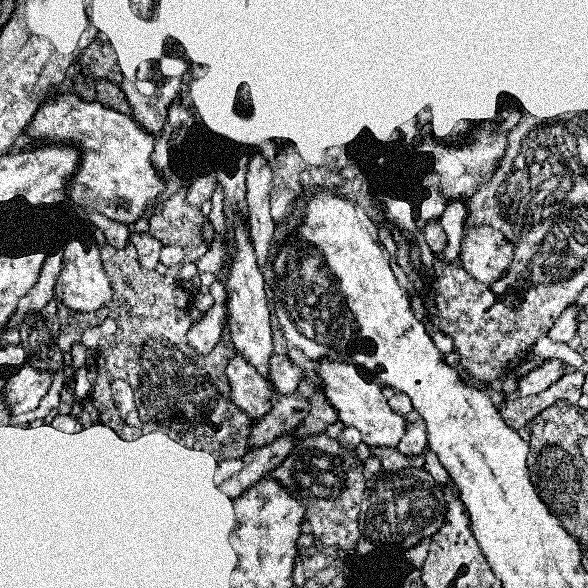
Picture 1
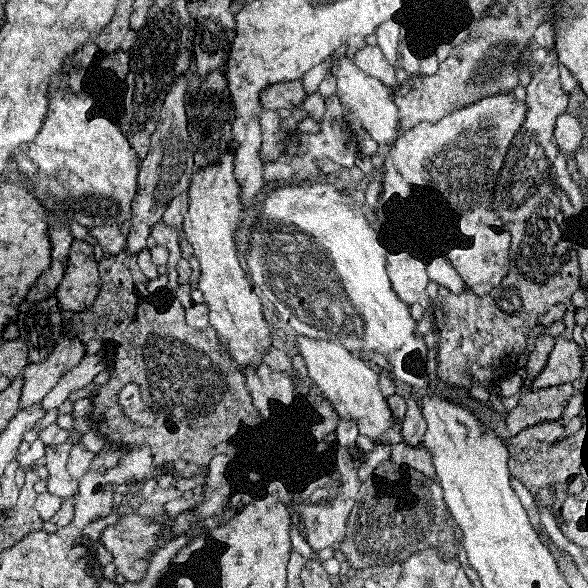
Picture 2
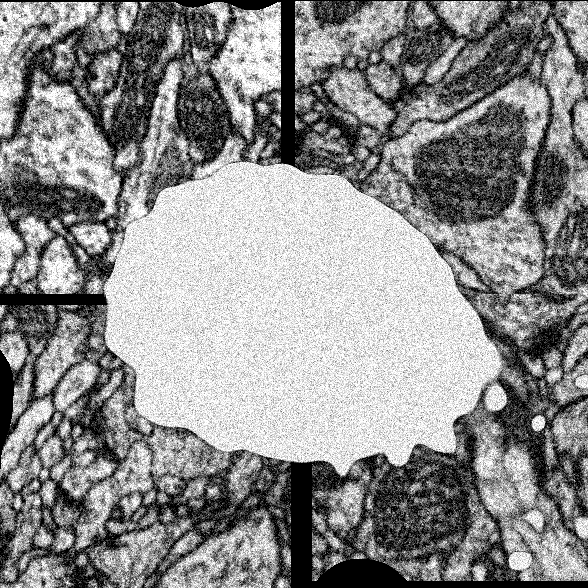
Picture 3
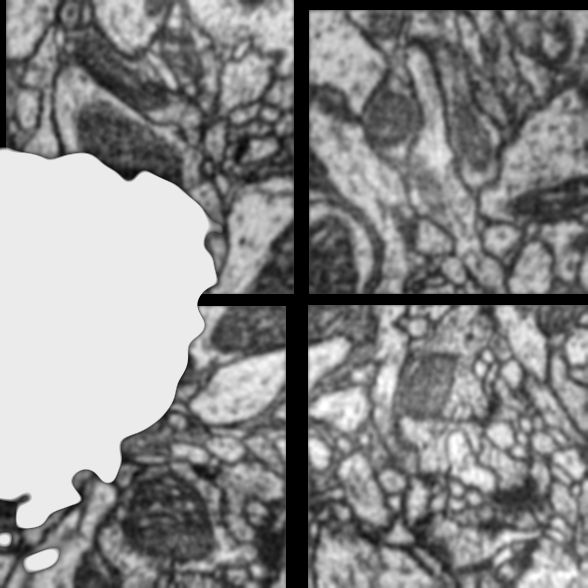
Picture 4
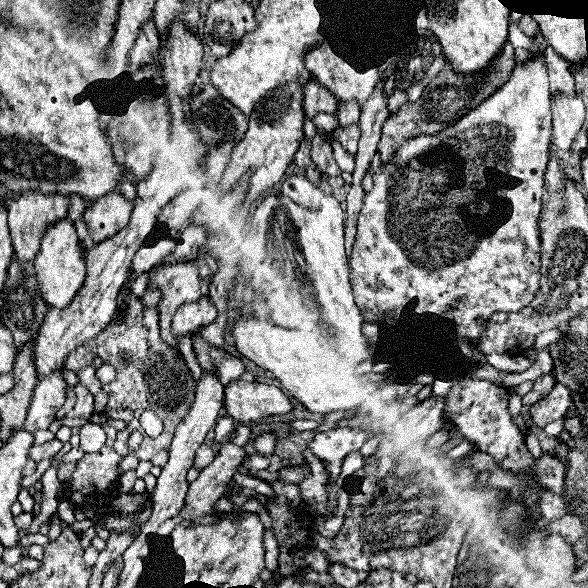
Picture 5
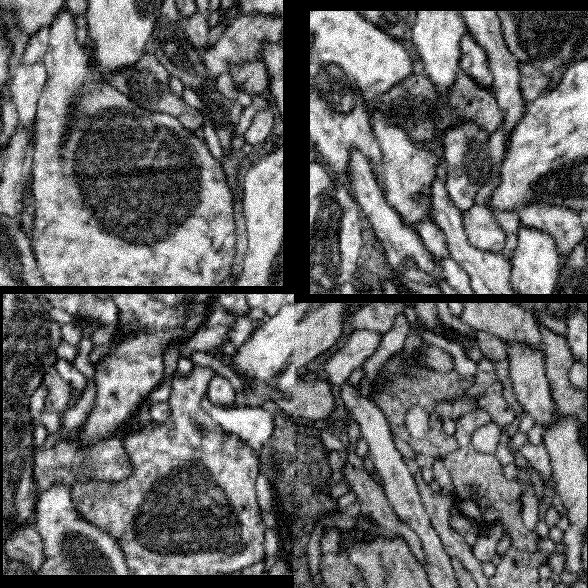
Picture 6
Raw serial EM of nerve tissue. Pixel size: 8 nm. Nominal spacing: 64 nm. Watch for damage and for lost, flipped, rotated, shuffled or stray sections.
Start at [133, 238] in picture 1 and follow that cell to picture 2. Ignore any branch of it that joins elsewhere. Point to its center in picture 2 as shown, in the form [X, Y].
[144, 263]

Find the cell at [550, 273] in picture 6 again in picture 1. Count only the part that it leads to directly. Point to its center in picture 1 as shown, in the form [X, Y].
[82, 287]

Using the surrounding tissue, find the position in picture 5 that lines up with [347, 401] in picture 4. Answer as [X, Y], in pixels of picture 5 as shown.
[246, 393]

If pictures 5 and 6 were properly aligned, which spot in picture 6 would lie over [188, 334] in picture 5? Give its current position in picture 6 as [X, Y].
[376, 334]

